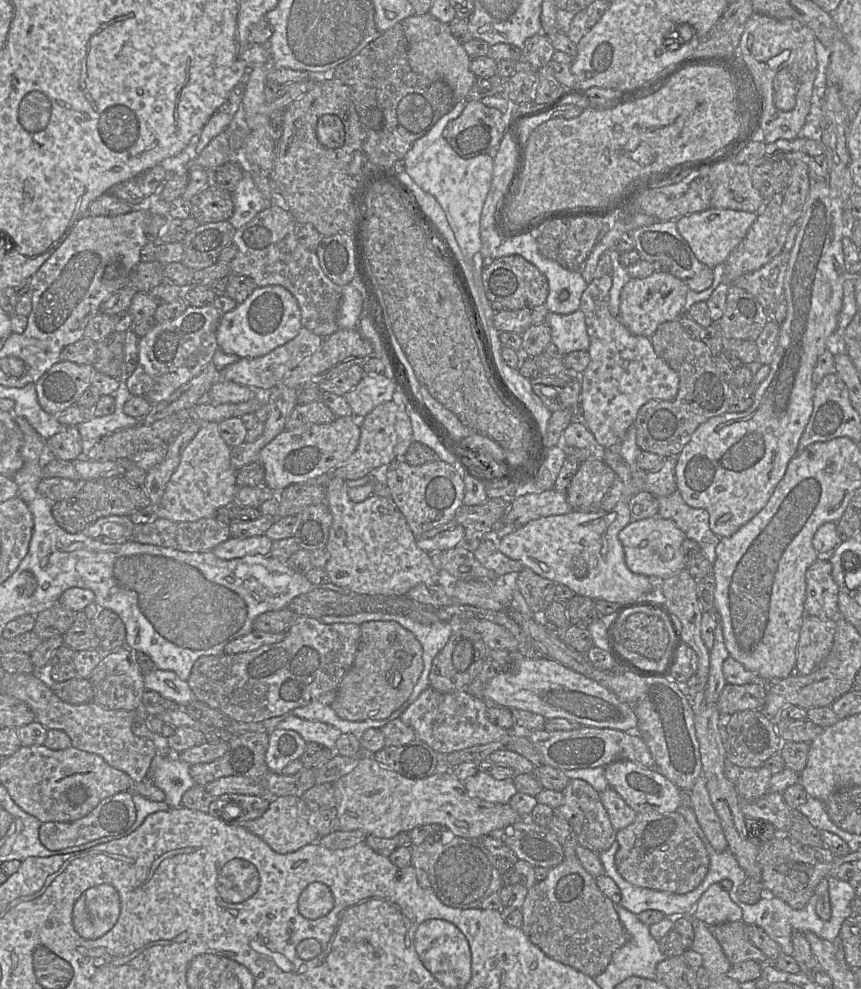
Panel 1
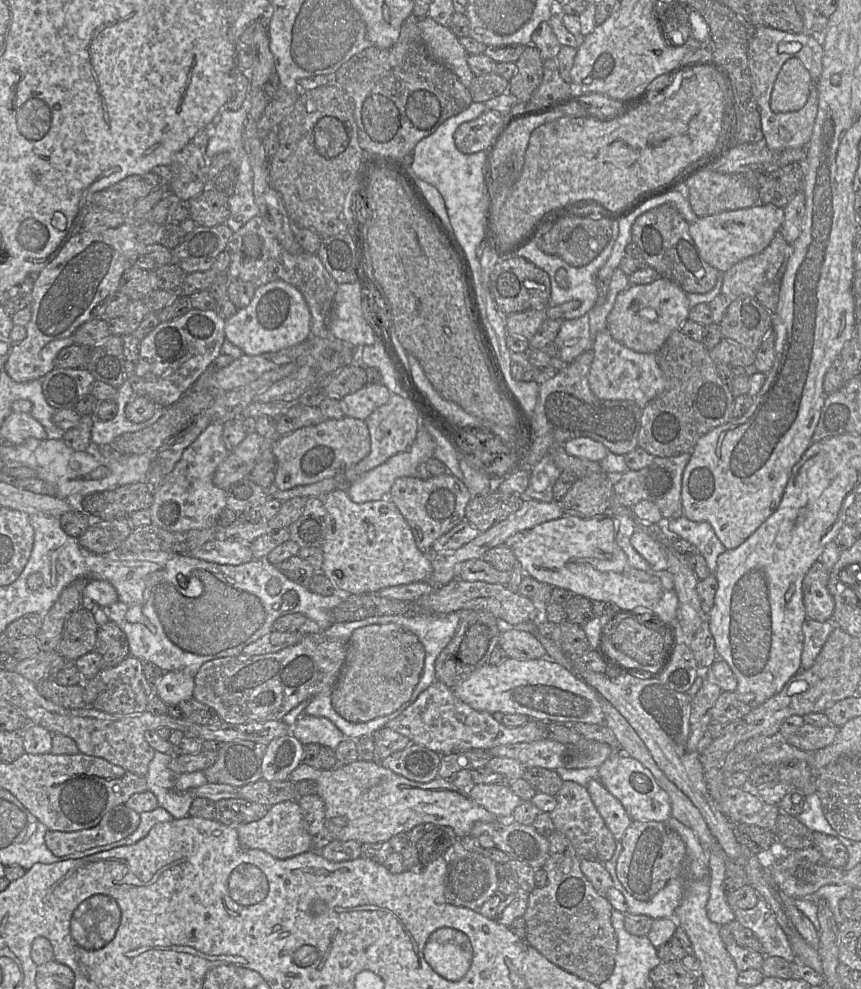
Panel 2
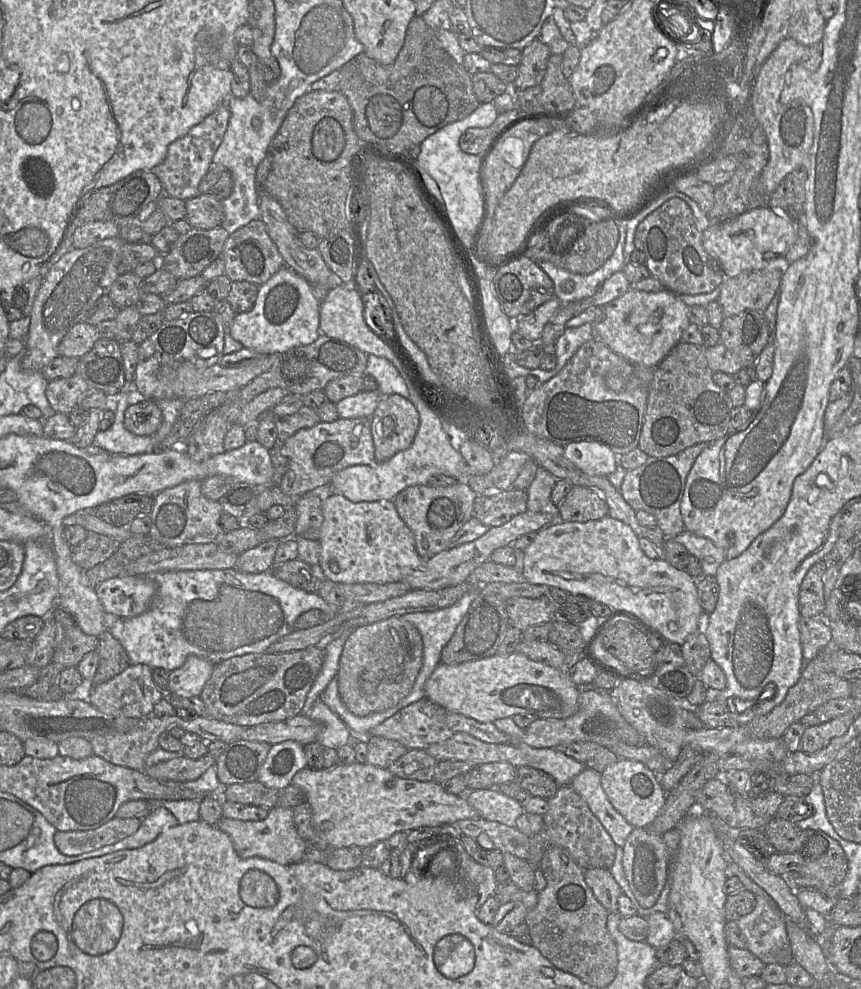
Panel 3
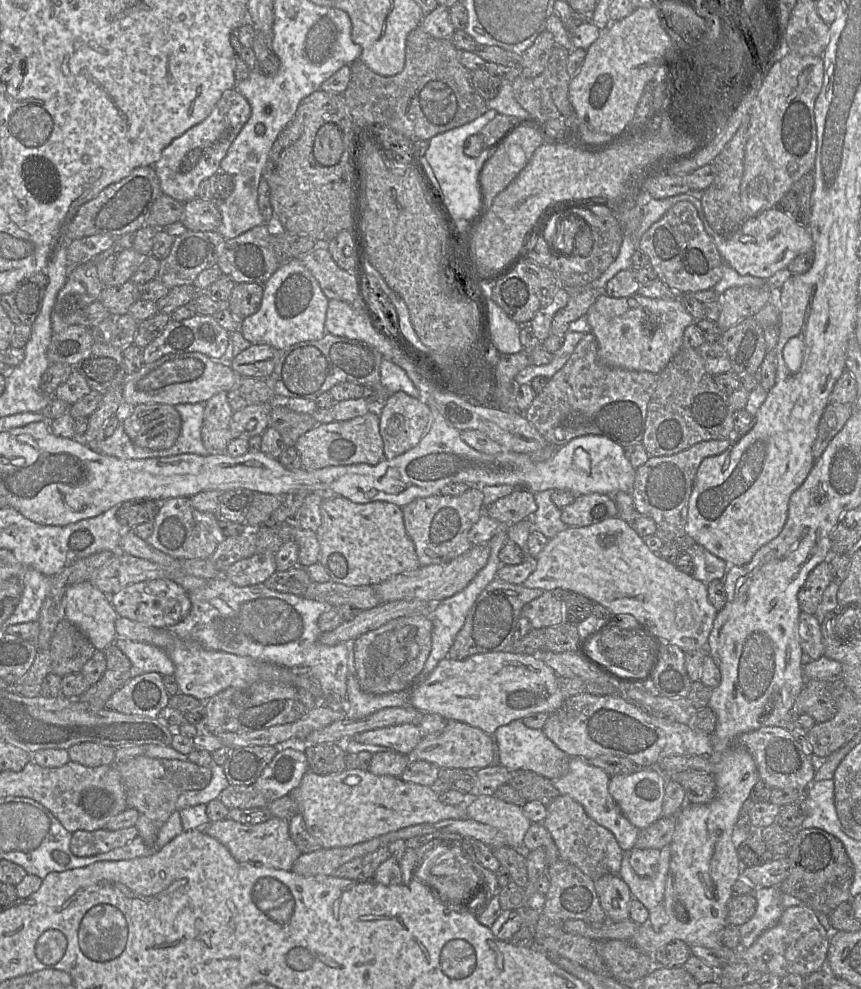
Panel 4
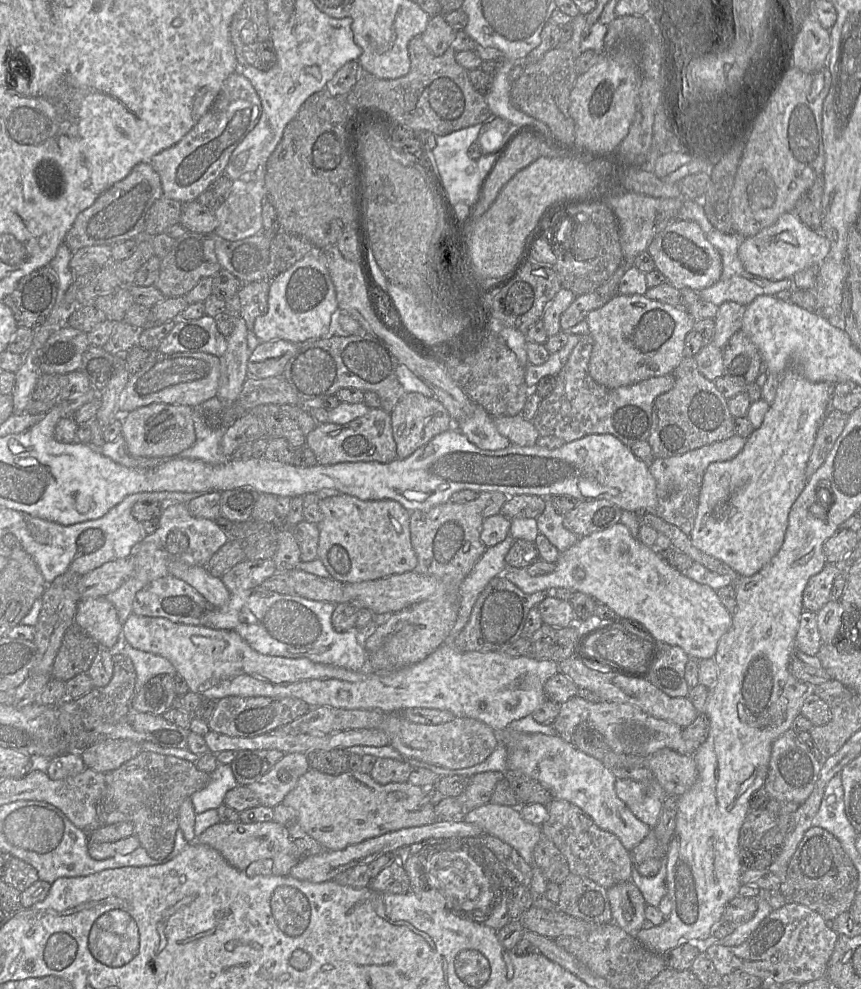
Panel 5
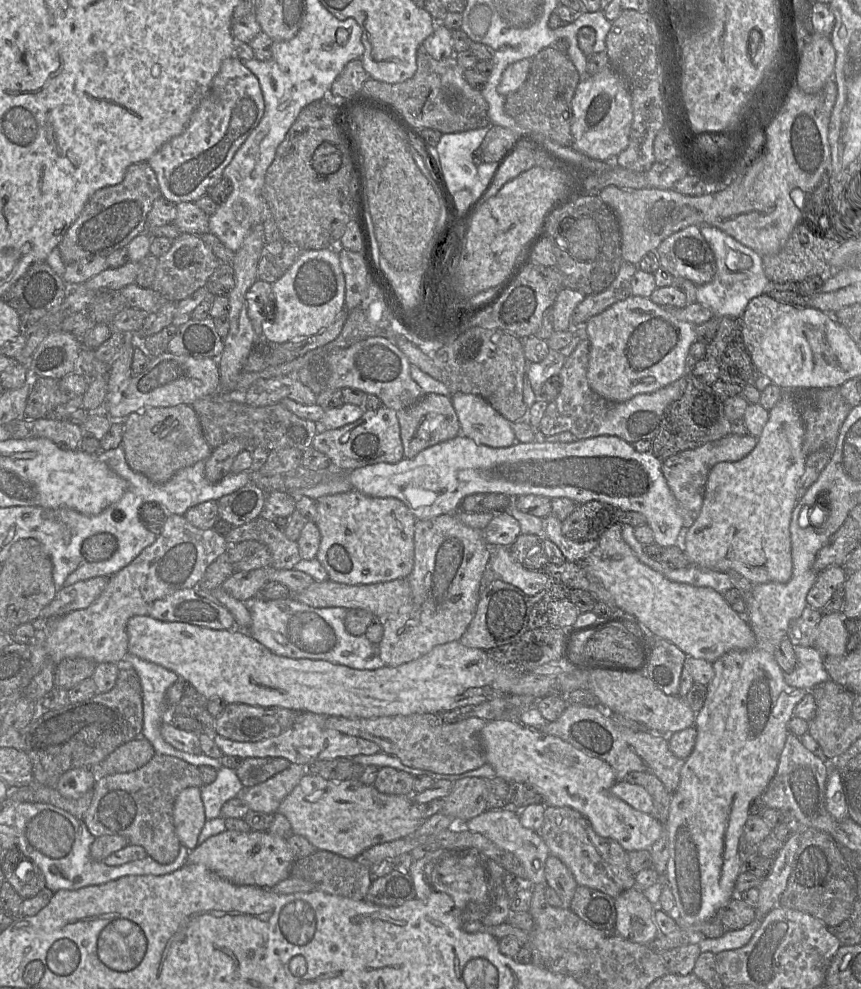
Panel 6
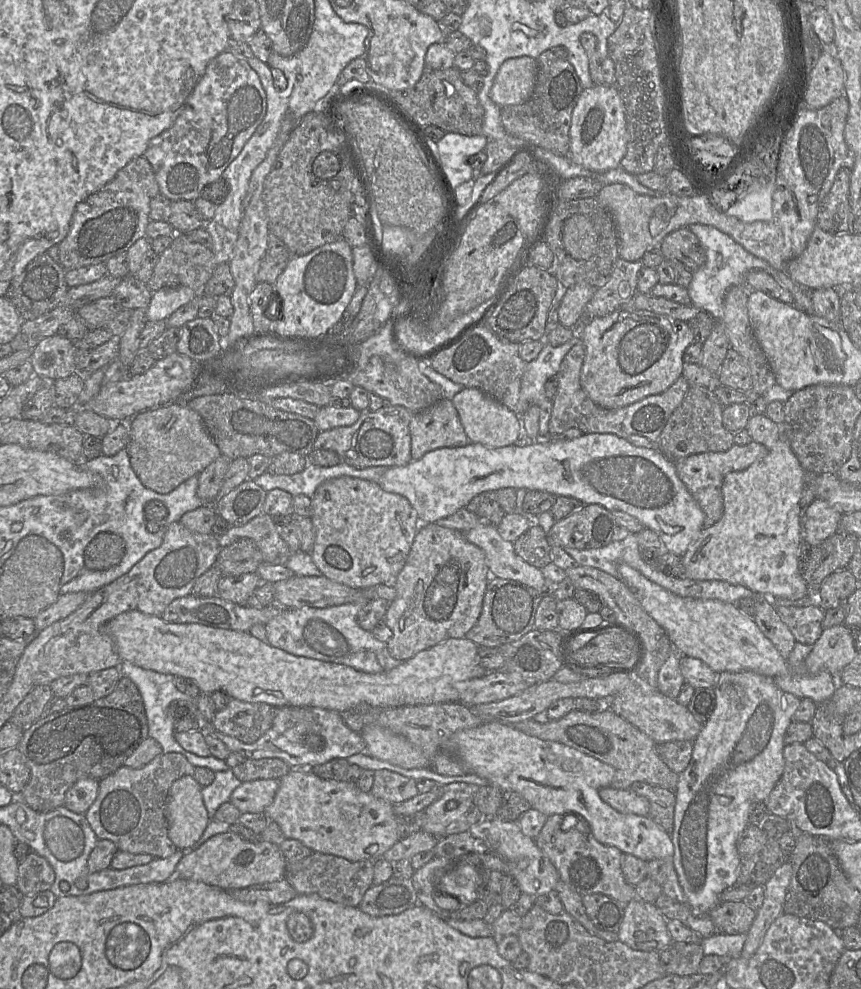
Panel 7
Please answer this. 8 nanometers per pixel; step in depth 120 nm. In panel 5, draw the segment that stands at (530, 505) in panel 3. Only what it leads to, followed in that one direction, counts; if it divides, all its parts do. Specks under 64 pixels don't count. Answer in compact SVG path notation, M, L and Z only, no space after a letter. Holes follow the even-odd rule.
M543 496L545 508L536 518L537 528L561 553L575 545L582 537L563 526L563 516L558 514L551 501L552 496Z

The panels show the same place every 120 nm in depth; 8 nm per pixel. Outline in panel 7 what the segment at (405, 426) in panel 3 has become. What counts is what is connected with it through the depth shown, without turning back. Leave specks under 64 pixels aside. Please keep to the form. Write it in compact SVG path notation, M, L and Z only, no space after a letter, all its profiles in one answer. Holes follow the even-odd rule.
M442 398L433 406L414 413L409 423L411 459L419 460L427 452L444 447L462 447L470 443L452 401Z

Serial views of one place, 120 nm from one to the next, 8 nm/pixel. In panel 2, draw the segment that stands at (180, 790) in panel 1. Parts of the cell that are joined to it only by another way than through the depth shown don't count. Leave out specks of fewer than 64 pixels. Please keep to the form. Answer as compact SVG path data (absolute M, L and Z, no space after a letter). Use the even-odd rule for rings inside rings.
M155 751L145 780L148 790L157 797L158 806L167 810L174 819L182 819L189 816L195 797L190 791L179 791L173 785L173 779L179 777L169 768L173 759L174 755L172 753Z

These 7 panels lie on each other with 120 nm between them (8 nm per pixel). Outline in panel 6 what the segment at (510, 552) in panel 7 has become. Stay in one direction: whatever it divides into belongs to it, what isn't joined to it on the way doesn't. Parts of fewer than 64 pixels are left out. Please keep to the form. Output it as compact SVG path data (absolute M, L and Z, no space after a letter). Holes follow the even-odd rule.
M490 546L489 567L494 574L528 596L534 596L545 588L551 589L551 580L541 570L529 570L517 562L508 547Z

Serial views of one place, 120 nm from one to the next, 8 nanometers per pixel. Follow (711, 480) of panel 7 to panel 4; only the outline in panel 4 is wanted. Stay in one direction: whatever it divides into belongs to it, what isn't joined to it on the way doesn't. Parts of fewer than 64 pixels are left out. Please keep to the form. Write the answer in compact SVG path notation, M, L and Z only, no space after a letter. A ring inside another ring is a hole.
M731 439L708 440L670 456L650 457L636 469L632 490L635 510L655 521L658 531L655 535L664 542L674 538L685 538L688 517L688 501L693 490L697 470L702 460L723 453L732 443Z

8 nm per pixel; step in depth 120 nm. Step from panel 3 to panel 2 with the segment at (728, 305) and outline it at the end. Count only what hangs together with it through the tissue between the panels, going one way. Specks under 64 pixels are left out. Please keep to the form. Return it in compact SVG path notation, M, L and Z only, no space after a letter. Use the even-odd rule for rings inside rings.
M777 232L762 252L736 263L724 272L721 293L730 301L742 295L755 297L766 283L777 276L787 246L781 232Z

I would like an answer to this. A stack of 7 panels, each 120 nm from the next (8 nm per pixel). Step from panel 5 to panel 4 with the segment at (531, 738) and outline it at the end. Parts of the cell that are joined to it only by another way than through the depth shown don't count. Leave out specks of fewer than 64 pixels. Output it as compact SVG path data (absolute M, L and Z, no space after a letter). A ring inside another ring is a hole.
M569 757L567 772L556 780L552 780L560 795L567 795L582 805L586 814L600 826L609 830L616 838L623 851L635 848L639 829L632 825L623 815L620 808L608 791L610 776L601 768L578 757Z

